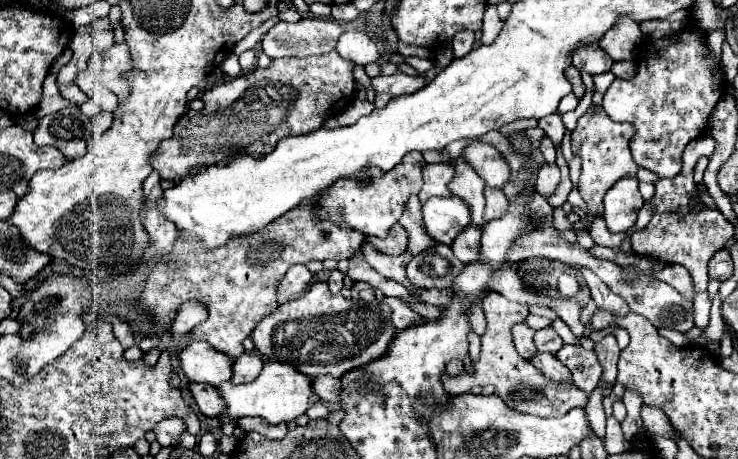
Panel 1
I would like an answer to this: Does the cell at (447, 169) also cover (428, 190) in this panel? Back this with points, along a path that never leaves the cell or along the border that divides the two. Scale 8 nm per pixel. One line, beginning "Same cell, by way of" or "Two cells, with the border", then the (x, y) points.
Same cell, by way of (439, 183)

